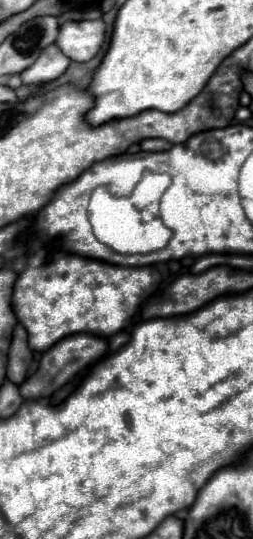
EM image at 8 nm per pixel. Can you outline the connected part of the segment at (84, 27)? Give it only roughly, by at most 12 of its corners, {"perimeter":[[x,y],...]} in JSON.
{"perimeter":[[103,19],[65,23],[57,45],[71,61],[91,61],[105,43]]}

